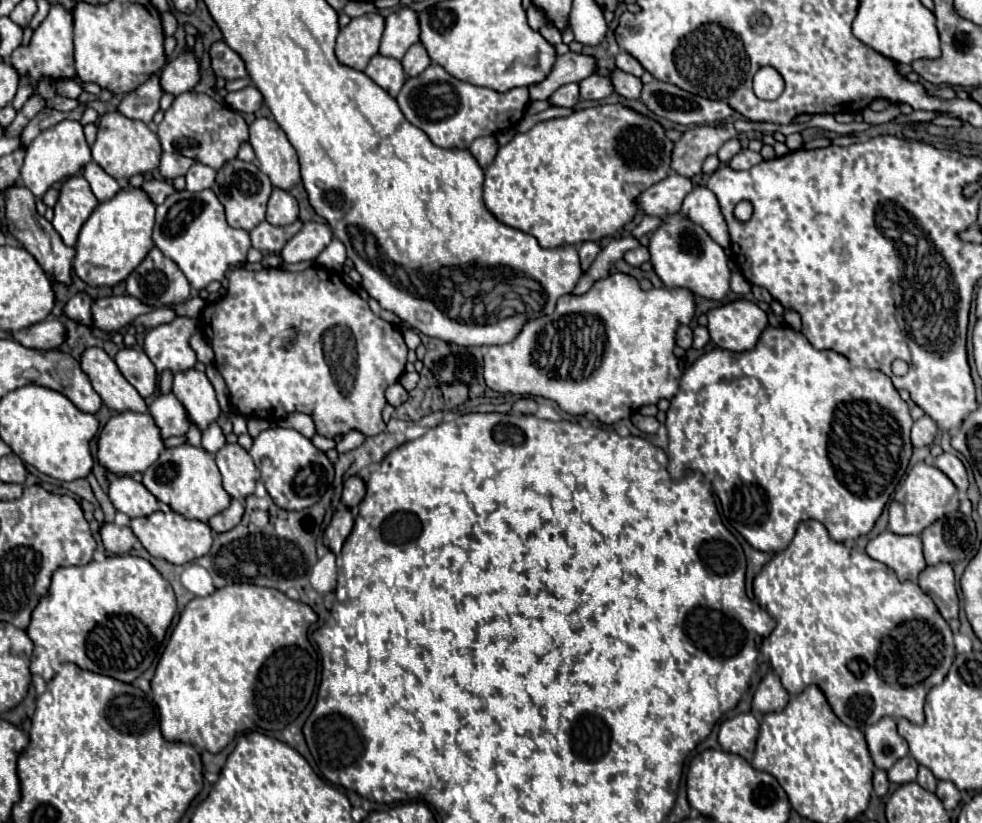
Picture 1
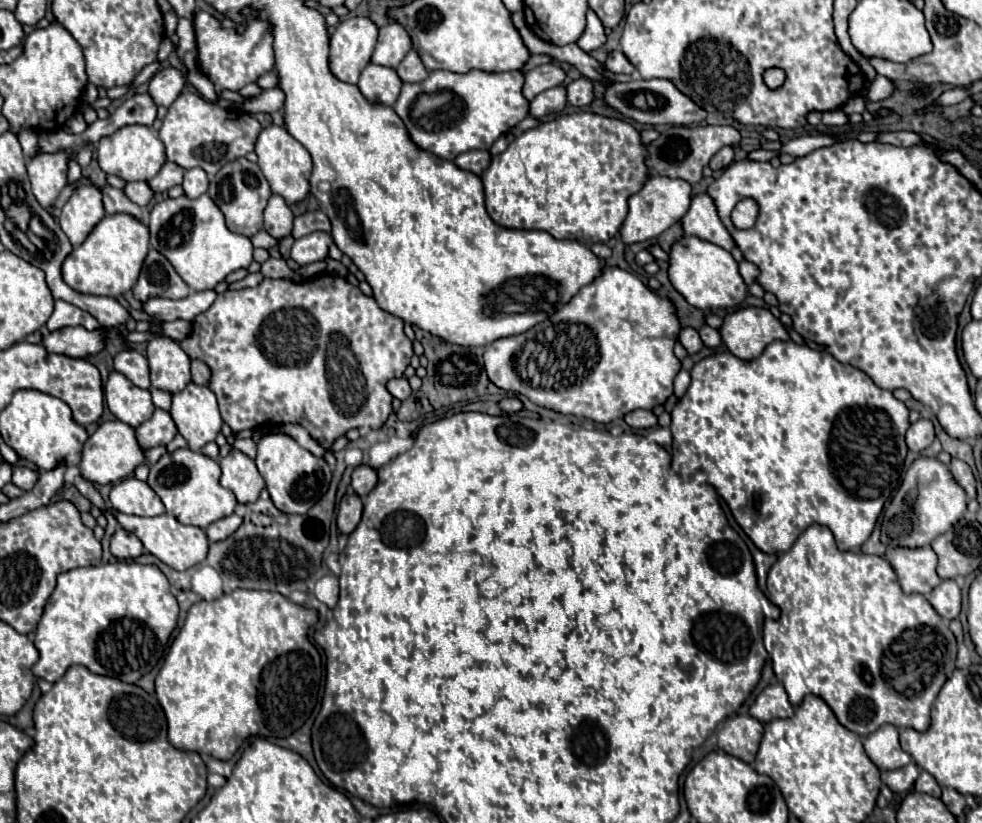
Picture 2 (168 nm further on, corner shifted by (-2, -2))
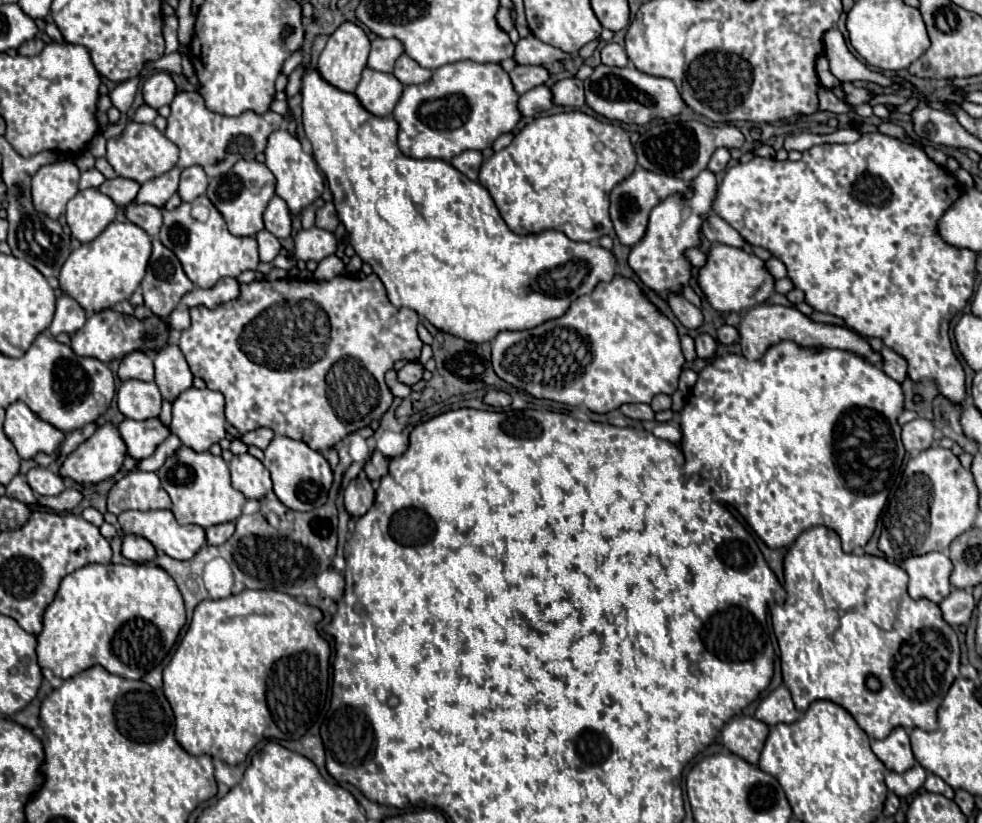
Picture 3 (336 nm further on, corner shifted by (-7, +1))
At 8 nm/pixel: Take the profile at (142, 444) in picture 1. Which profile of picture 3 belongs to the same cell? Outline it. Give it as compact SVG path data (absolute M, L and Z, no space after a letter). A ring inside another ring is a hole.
M104 423L96 429L96 433L86 439L74 453L66 457L66 461L60 467L62 477L70 477L76 483L100 483L110 477L114 477L126 459L126 443L122 437L118 437L118 427L112 423Z

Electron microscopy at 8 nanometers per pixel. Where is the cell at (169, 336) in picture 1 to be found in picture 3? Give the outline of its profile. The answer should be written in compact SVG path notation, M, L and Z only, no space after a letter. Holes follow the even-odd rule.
M166 345L160 349L154 359L156 367L156 385L164 399L174 401L182 391L192 387L190 367L178 345Z

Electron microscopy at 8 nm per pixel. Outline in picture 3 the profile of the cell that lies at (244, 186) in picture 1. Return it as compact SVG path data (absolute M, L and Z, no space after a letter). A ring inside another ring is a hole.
M250 159L250 161L238 161L230 169L230 173L210 179L206 195L216 205L216 209L222 213L222 217L226 219L232 235L240 235L240 237L250 235L252 237L264 229L262 213L264 213L268 201L272 199L274 189L276 189L276 179L274 179L272 171L264 163Z

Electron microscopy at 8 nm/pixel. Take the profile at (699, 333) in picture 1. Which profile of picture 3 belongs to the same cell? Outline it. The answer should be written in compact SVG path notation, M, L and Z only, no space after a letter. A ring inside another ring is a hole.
M722 325L718 329L718 343L722 345L732 345L738 339L738 329L730 327L730 325Z

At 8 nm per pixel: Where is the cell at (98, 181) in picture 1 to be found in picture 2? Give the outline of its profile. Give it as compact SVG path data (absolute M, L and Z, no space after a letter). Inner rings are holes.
M103 186L101 188L103 192L103 204L105 204L105 210L107 214L129 214L137 220L143 220L143 210L141 206L133 204L121 190L117 188L111 188L111 186Z

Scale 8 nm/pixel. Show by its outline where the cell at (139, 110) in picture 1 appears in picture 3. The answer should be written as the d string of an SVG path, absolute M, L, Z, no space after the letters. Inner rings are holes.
M140 105L136 111L134 111L134 117L132 121L138 121L138 123L154 123L154 119L158 117L158 111L150 105Z

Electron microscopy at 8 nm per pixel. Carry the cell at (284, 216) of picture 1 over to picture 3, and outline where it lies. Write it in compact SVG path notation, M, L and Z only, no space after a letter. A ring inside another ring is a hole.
M274 195L264 211L264 227L276 235L278 239L284 239L284 237L290 237L290 231L292 231L292 215L290 215L290 209L286 205L284 199L280 199L278 195Z

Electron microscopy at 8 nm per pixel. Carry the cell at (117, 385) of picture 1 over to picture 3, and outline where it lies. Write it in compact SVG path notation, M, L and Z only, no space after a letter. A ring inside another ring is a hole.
M128 379L120 385L116 393L118 409L128 419L150 419L160 415L162 395L156 387L156 383L146 383L138 379Z

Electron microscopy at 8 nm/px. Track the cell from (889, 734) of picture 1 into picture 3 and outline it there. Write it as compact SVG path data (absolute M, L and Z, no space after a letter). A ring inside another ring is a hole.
M902 727L892 729L892 733L886 739L876 739L872 743L872 751L890 771L896 773L904 773L916 763L910 749L908 733Z

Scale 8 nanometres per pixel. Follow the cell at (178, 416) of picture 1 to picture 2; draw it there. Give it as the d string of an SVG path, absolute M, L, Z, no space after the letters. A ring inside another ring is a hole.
M155 410L155 414L149 420L145 420L135 428L135 438L141 450L153 446L167 446L175 434L177 434L177 426L173 424L171 414L161 410Z

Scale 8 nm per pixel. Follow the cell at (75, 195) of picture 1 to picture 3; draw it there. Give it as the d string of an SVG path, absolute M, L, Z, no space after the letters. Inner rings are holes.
M100 189L78 191L66 209L66 223L80 243L96 239L116 217L116 205Z

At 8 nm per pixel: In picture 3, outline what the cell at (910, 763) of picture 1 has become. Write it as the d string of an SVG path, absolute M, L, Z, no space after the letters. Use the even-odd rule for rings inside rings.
M914 765L912 769L908 769L906 773L894 773L890 771L886 775L886 785L890 791L894 791L898 797L906 797L906 795L912 795L916 793L922 785L924 785L924 779L926 779L926 771L922 765Z

